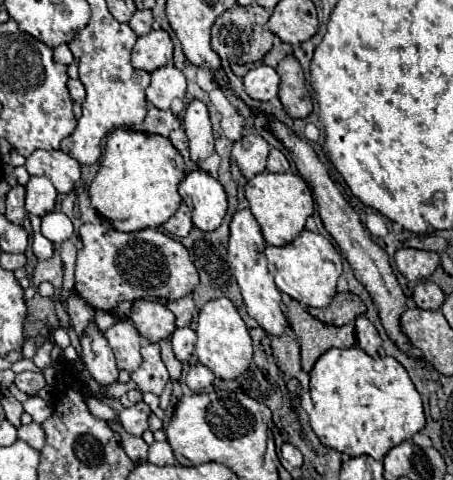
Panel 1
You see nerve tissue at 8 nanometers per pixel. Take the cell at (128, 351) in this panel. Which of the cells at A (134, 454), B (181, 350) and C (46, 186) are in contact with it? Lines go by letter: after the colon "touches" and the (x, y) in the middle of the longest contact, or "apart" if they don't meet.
A: apart
B: apart
C: apart

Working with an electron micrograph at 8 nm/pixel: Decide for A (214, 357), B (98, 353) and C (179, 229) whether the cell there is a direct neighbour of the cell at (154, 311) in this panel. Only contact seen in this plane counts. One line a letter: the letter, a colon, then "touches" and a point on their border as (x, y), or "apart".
A: apart
B: apart
C: apart

